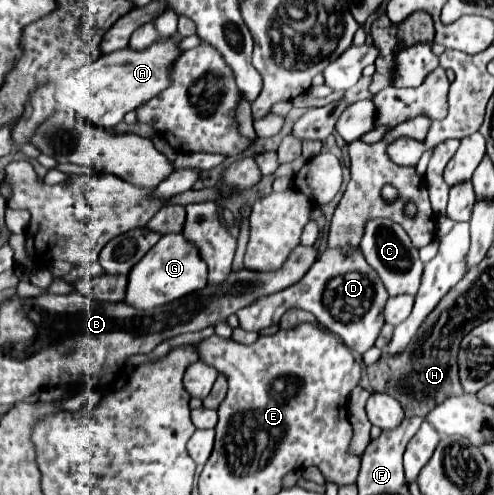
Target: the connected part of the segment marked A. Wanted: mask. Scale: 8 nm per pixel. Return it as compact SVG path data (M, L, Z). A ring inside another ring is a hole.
M177 38L155 42L151 48L143 52L125 48L111 54L103 54L99 60L89 62L87 66L75 70L65 78L65 82L55 92L57 104L63 108L69 108L71 104L81 104L81 110L75 112L85 122L109 130L115 124L119 124L127 112L137 110L141 104L145 104L163 88L167 88L169 66L171 60L175 60L175 56L179 56Z

